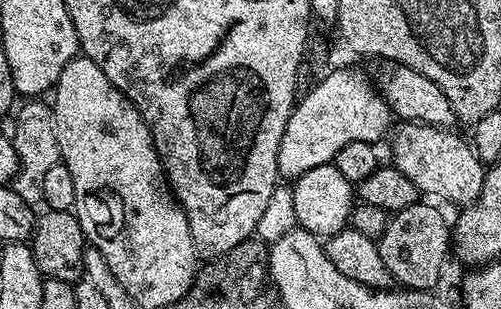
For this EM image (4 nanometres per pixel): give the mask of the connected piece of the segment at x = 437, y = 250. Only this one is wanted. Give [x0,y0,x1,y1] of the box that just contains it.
[378,200,452,292]

